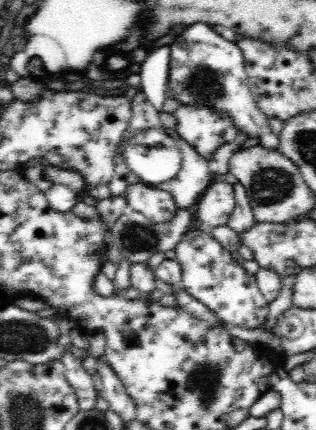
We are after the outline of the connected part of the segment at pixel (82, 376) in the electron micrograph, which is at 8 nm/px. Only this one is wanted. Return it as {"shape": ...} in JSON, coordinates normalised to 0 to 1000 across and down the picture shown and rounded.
{"shape":[[[212,819],[199,833],[199,851],[212,865],[218,898],[231,902],[237,921],[250,926],[256,953],[294,953],[301,930],[307,930],[307,907],[301,907],[301,893],[288,884],[288,870],[263,851],[263,837],[244,837],[237,828],[225,828]]]}

